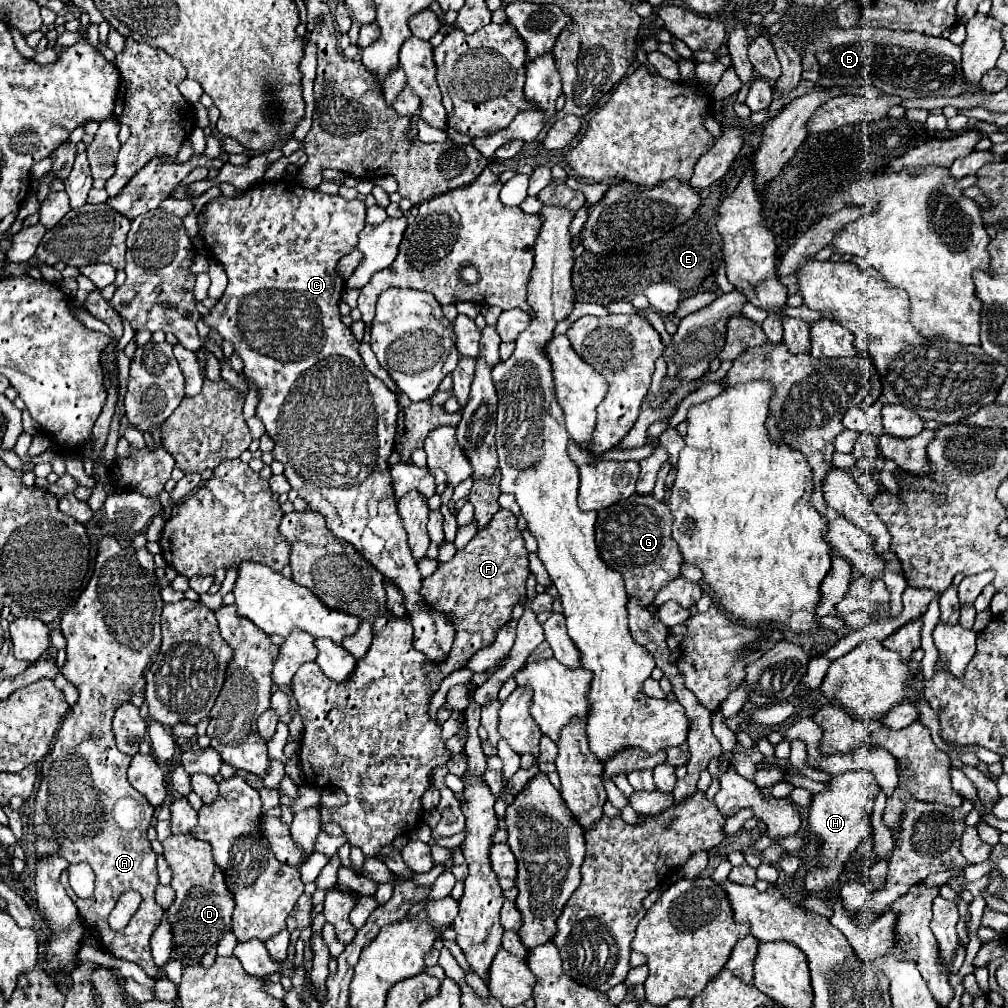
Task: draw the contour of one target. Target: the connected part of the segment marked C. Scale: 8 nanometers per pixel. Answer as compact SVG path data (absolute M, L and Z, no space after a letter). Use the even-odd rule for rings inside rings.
M278 181L278 183L266 183L266 185L256 185L254 189L248 189L244 193L240 193L238 197L226 197L226 195L218 195L216 199L208 201L202 211L198 213L198 225L200 225L200 233L204 239L206 249L212 253L212 257L222 263L226 275L228 275L228 287L224 291L224 295L216 301L216 305L210 309L208 315L202 317L202 321L218 331L224 341L230 341L234 345L234 353L242 359L244 363L244 375L248 379L252 379L252 383L256 383L258 393L260 393L260 401L256 405L256 417L264 423L266 433L272 437L274 441L274 459L278 459L284 465L284 475L288 477L292 489L298 491L298 495L308 503L308 507L312 511L318 511L324 515L328 529L342 541L350 543L356 547L356 551L368 561L372 563L386 581L394 583L402 597L404 597L404 607L408 611L410 623L414 627L414 649L424 653L432 663L442 663L452 647L454 641L454 627L452 623L446 619L446 615L438 613L436 609L432 609L424 597L420 595L420 587L422 587L422 577L418 573L418 565L412 559L412 553L406 545L406 533L404 527L400 525L400 517L396 511L396 499L392 493L392 483L388 477L388 457L394 451L394 433L396 433L396 413L398 413L398 403L396 403L396 393L392 393L380 379L376 379L364 365L360 353L358 353L358 341L354 339L352 331L340 321L340 311L338 311L338 301L340 301L340 293L344 291L344 279L338 275L336 271L336 263L342 255L348 255L352 249L356 249L358 245L358 233L364 229L366 225L366 205L360 199L344 199L340 195L326 195L320 193L316 189L306 189L300 183L294 181Z

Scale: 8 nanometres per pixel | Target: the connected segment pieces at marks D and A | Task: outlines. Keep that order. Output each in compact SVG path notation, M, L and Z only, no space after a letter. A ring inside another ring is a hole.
M170 835L162 841L164 845L164 857L172 867L172 889L176 893L174 901L170 903L166 911L166 921L172 925L172 937L174 937L174 953L192 961L198 961L202 955L206 955L210 949L216 949L218 941L224 933L232 931L232 911L234 911L234 897L226 885L224 871L216 865L212 857L212 845L208 841L200 841L188 835Z
M104 537L100 541L92 579L60 621L68 643L68 661L62 667L62 675L76 685L80 697L62 719L54 747L44 757L42 781L32 815L34 833L56 841L60 845L60 857L70 863L86 861L92 865L96 873L96 891L90 899L74 895L66 881L66 871L60 875L60 883L66 887L66 893L76 899L78 913L90 933L96 935L98 947L116 959L138 963L148 977L158 975L158 967L150 955L150 937L164 917L164 909L154 899L154 889L158 885L156 853L146 837L154 807L128 783L126 769L132 757L116 747L111 725L114 711L122 703L130 703L138 687L140 693L144 693L146 673L154 655L158 657L164 601L154 581L156 575L136 561L134 549L120 545L114 537ZM72 733L86 733L86 737L76 739ZM94 781L104 809L94 809ZM130 889L142 895L142 903L128 927L116 933L108 927L108 915L118 897Z

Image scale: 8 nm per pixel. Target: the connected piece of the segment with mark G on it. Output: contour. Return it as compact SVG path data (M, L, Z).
M632 495L628 501L618 501L598 513L596 521L596 545L602 561L620 571L630 597L636 597L642 607L654 603L654 597L670 581L680 577L682 553L670 537L672 515L664 501L656 501L654 495Z

